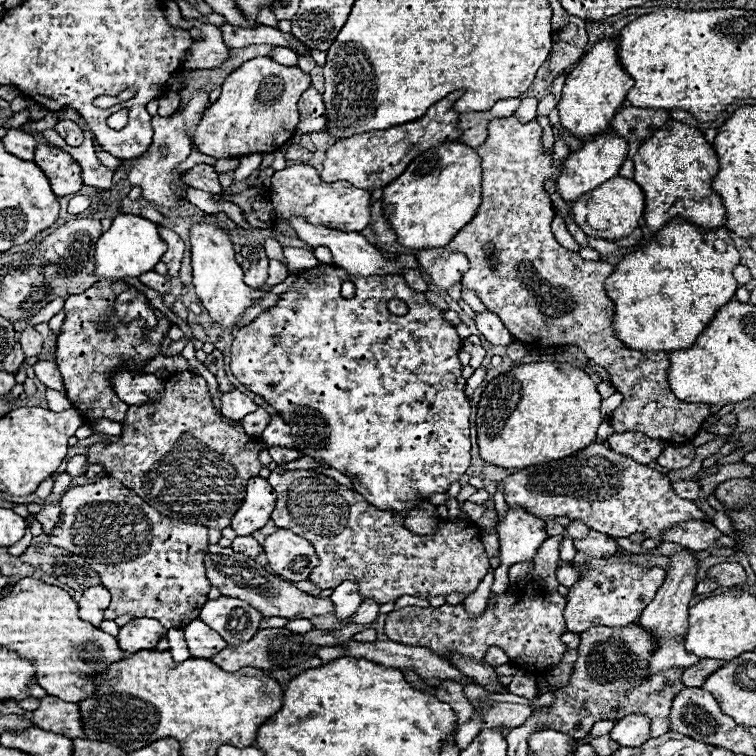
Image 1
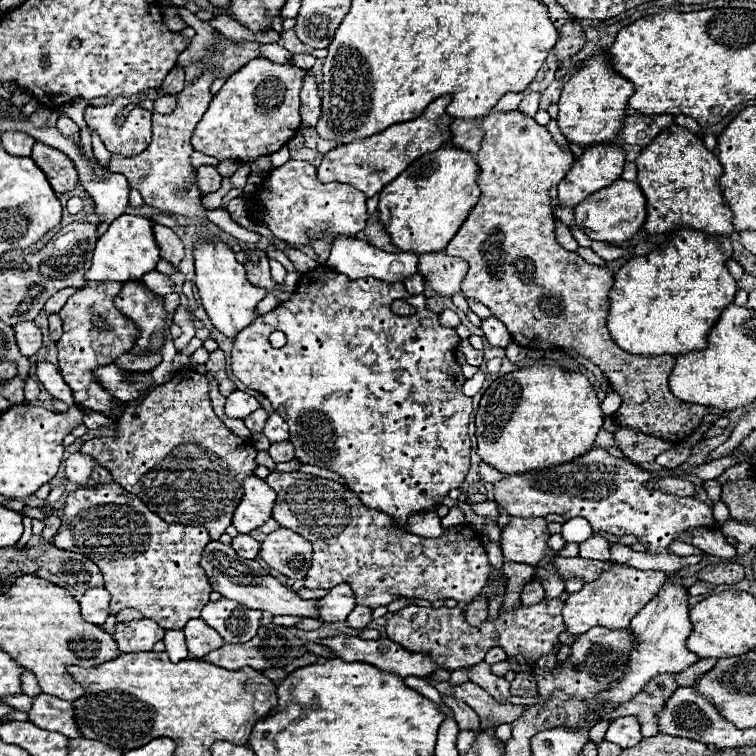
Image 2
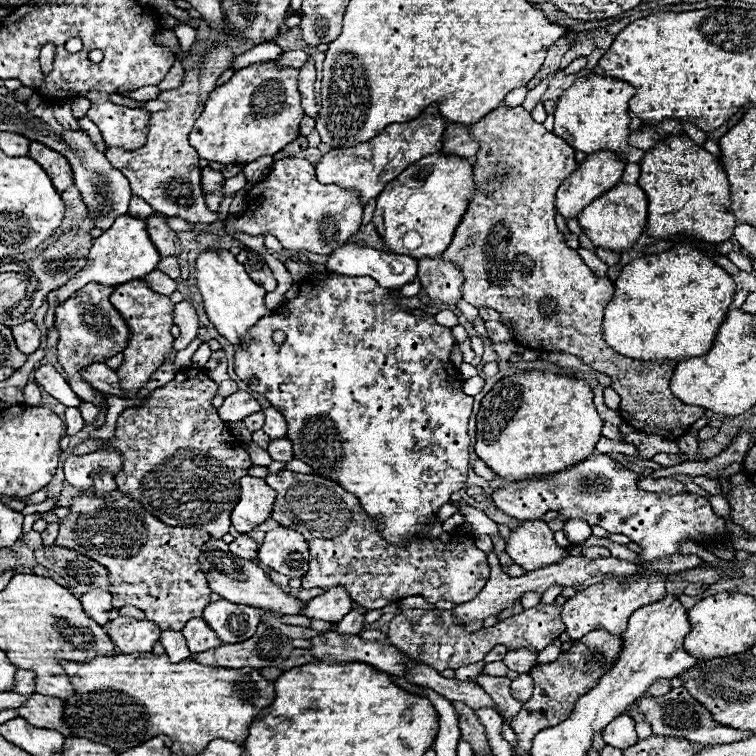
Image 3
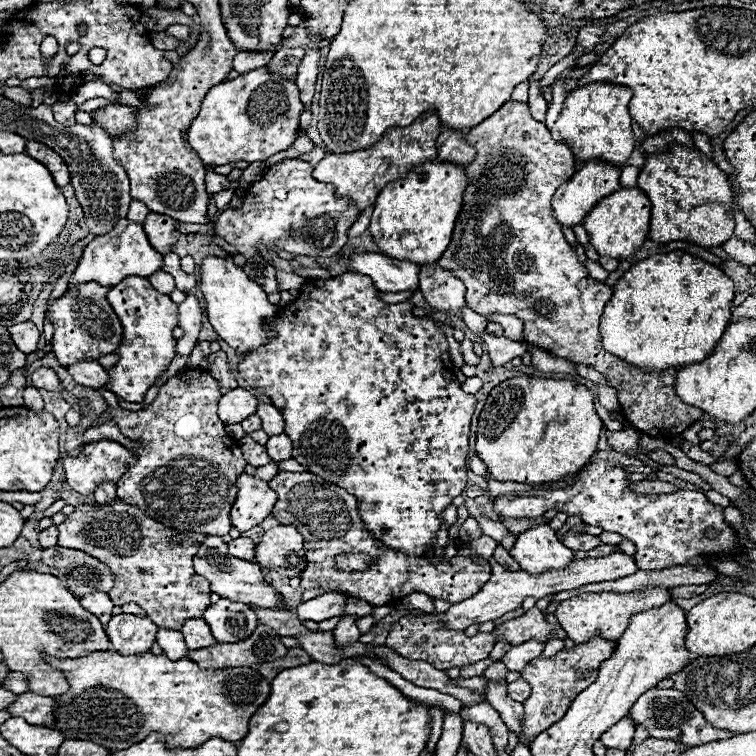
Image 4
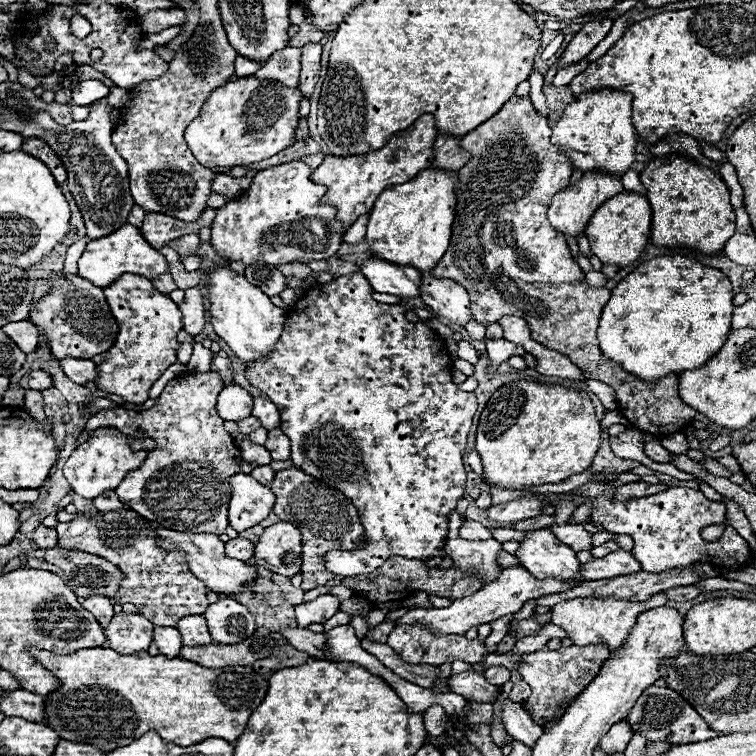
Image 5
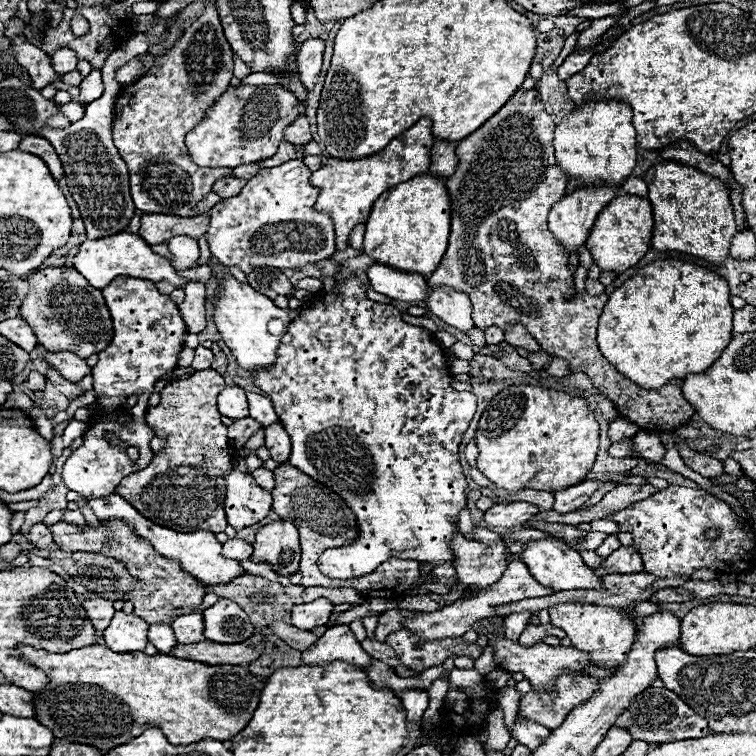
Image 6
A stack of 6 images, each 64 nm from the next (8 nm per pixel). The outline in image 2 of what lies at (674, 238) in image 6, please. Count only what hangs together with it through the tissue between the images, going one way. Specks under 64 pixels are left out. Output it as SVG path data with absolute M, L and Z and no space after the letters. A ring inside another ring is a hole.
M672 124L672 128L666 128L648 146L644 146L634 164L638 168L636 182L646 196L648 216L644 228L650 234L662 234L678 226L702 230L710 236L730 236L734 232L732 212L718 188L722 166L698 134Z

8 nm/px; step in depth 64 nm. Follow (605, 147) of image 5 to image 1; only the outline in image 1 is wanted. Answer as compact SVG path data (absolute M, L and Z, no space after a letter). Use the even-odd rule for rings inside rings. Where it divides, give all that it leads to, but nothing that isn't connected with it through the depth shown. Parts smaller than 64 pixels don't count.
M618 36L596 42L582 56L578 66L566 76L558 112L560 112L562 126L576 138L590 138L590 136L596 136L602 132L610 132L612 130L610 120L616 114L616 108L620 108L620 104L624 104L626 92L634 86L634 80L620 64L618 44L620 44Z

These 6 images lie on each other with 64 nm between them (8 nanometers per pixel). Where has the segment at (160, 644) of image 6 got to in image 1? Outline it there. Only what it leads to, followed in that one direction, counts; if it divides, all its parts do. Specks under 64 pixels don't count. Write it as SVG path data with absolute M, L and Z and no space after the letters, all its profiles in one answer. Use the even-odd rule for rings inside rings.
M168 630L168 640L170 640L170 654L174 662L184 662L190 654L188 654L182 630Z

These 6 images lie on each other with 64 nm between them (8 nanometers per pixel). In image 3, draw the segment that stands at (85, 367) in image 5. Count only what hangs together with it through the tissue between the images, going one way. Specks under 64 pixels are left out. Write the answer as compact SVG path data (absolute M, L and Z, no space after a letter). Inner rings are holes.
M92 364L86 370L82 370L84 380L88 380L96 390L104 392L104 394L112 394L118 398L124 398L124 392L120 390L118 384L118 374L116 370L108 368L106 364Z

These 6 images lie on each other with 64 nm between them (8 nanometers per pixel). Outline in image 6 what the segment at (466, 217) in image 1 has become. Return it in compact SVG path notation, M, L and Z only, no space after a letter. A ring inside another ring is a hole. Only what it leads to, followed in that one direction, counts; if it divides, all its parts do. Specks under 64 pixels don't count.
M422 174L386 190L374 202L366 220L364 254L368 254L374 262L392 266L396 270L410 270L428 276L438 268L448 246L448 236L450 196L446 180L432 174Z

